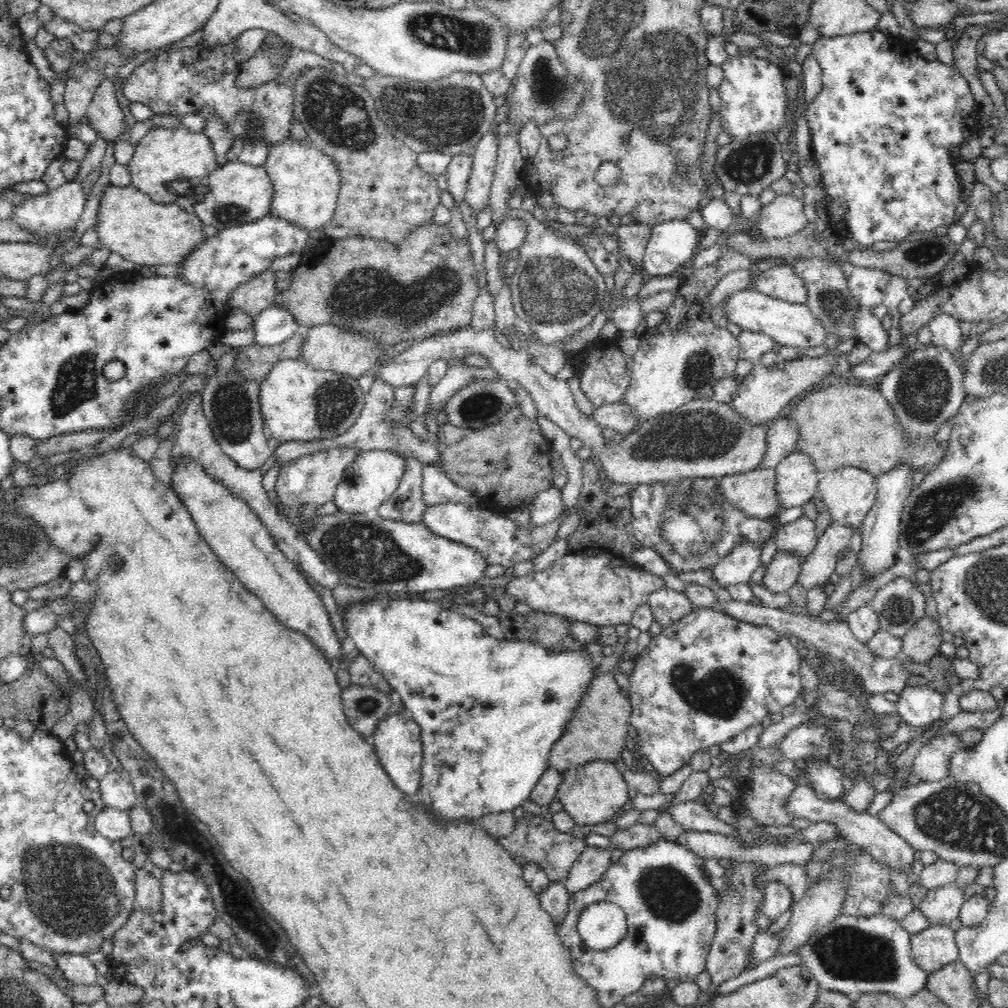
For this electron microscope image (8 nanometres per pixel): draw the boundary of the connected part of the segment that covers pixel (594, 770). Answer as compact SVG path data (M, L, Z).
M594 760L583 767L568 768L564 772L564 782L558 790L558 798L563 809L575 820L578 831L615 819L616 812L620 812L622 807L629 806L632 795L632 788L618 768L606 760Z

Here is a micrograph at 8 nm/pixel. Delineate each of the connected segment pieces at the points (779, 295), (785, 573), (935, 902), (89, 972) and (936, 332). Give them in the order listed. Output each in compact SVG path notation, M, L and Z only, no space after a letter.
M789 262L755 274L753 288L772 298L792 304L807 304L808 289L804 279Z
M776 552L772 562L768 564L766 574L761 582L770 594L787 593L798 583L802 565L796 557L784 552Z
M955 883L927 890L918 909L930 919L932 924L948 924L959 918L960 910L966 900L966 891Z
M53 953L56 966L61 969L65 979L80 986L96 984L96 967L86 954L82 953Z
M938 313L928 326L931 330L931 340L936 346L944 346L947 350L955 352L965 343L958 319L952 313Z

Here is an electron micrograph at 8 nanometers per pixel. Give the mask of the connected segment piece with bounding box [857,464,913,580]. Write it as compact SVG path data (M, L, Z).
M902 464L875 479L877 484L877 497L862 521L862 546L858 554L857 565L862 570L864 580L872 580L880 576L880 572L889 572L899 562L898 550L900 550L900 522L902 522L902 510L906 506L906 500L913 490L913 472L911 468Z

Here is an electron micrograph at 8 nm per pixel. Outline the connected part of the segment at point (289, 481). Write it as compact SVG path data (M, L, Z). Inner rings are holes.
M337 446L301 456L286 466L280 466L274 490L280 498L281 506L288 506L291 513L306 503L323 505L334 499L336 489L342 482L348 466L360 456L358 447Z

